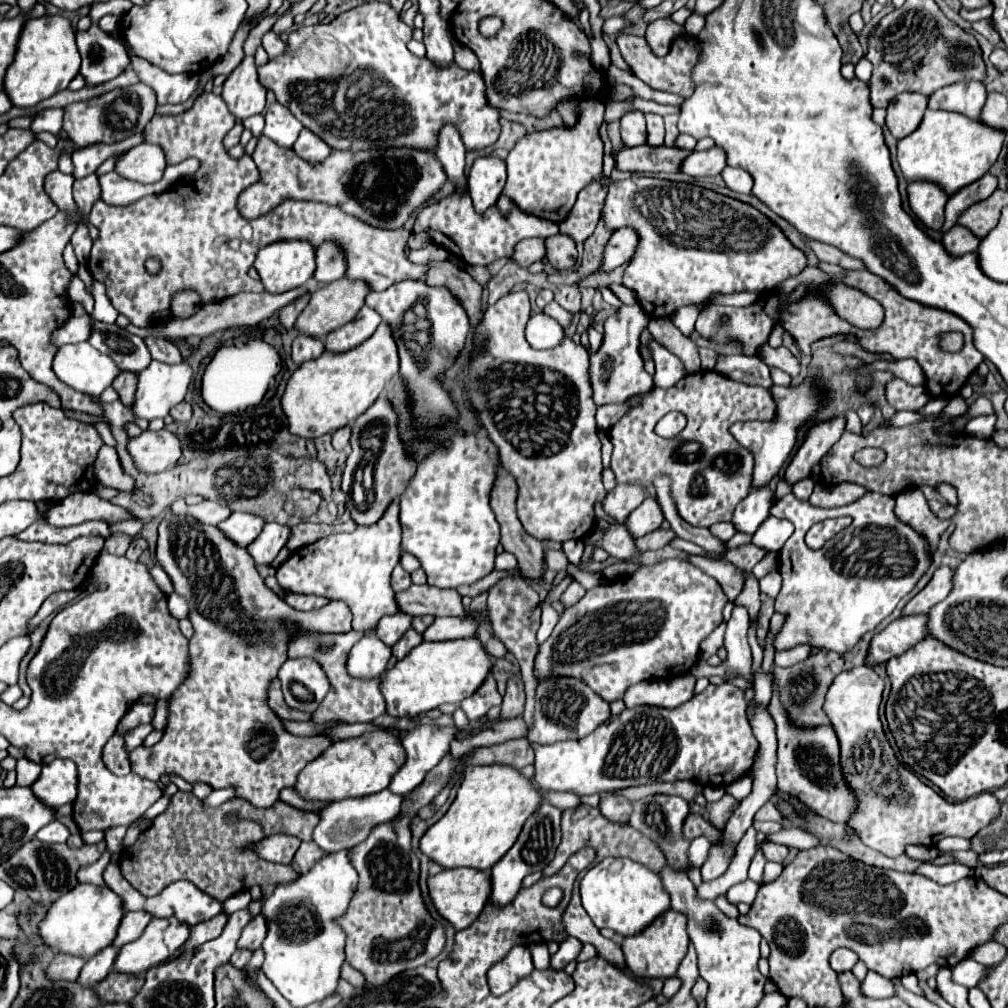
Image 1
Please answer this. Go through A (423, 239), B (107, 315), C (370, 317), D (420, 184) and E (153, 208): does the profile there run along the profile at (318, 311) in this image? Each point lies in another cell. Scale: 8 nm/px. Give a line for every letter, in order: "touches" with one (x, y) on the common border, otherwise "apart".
A: apart
B: apart
C: touches (345, 323)
D: apart
E: touches (359, 280)

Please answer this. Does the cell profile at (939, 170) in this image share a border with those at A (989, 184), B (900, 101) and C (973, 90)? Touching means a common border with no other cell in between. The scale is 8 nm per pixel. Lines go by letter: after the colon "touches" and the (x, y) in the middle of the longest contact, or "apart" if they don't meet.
A: touches (969, 184)
B: touches (917, 126)
C: touches (954, 111)

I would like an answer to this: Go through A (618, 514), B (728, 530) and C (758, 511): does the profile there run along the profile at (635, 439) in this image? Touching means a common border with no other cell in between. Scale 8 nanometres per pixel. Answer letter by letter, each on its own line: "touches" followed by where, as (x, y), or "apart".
A: touches (636, 486)
B: touches (719, 522)
C: touches (740, 502)

